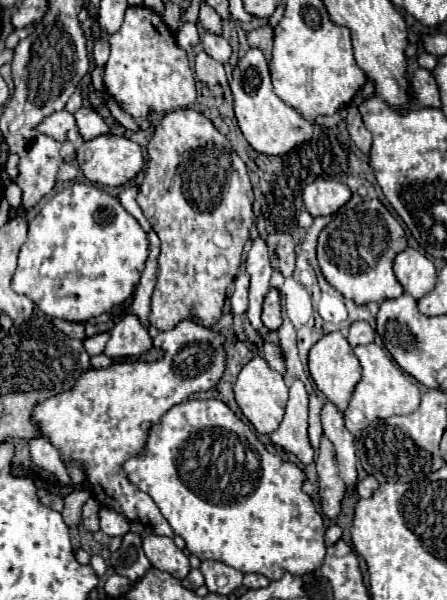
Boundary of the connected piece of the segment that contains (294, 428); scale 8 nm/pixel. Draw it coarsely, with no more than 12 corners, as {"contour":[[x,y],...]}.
{"contour":[[291,379],[285,417],[271,443],[303,465],[315,455],[307,437],[309,401]]}

